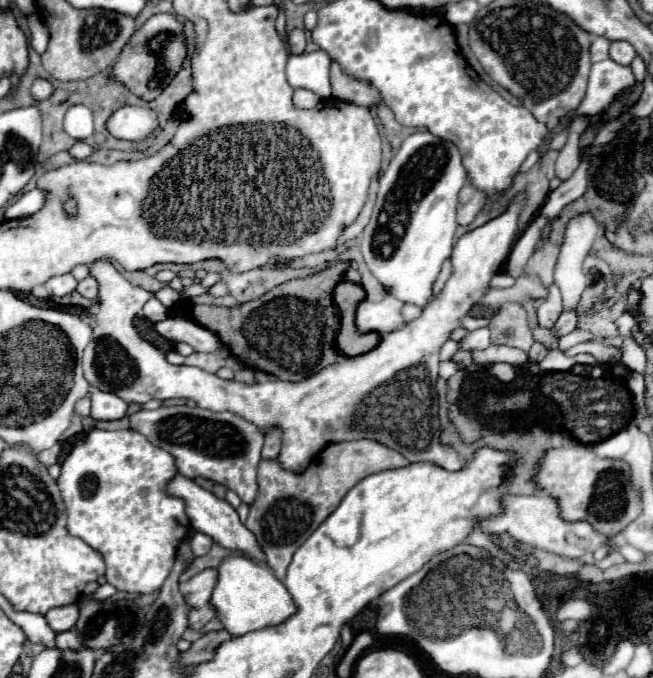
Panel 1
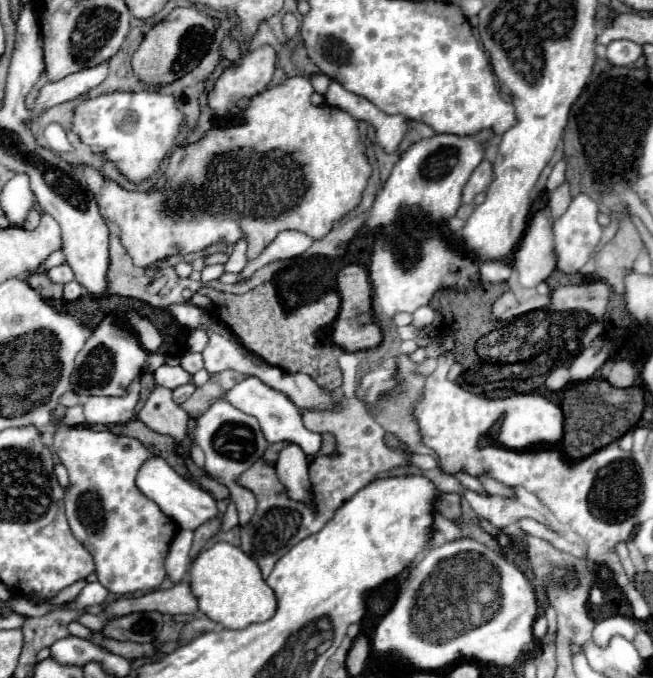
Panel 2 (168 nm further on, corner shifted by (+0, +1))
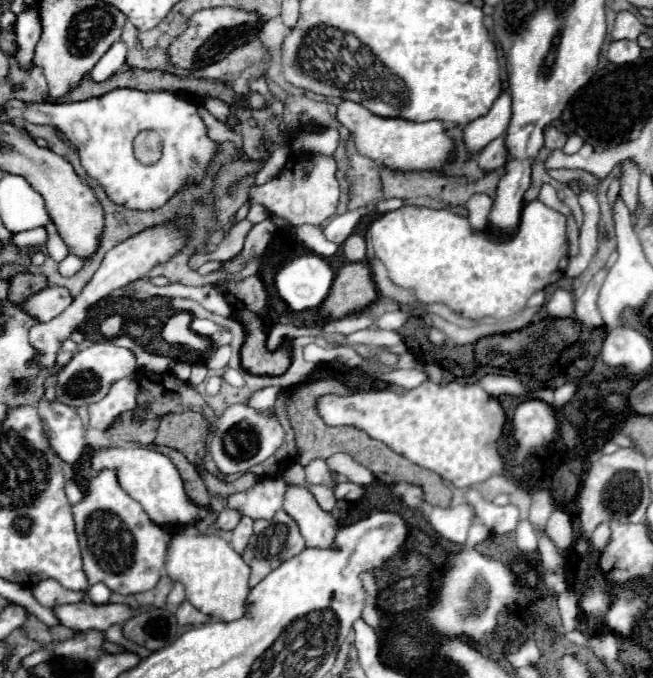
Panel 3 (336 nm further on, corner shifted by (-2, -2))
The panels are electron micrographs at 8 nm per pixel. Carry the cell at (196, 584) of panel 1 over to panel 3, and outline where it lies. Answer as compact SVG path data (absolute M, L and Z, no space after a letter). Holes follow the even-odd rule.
M70 603L70 605L56 605L52 609L52 613L56 615L56 619L64 625L64 627L70 627L74 631L86 631L86 629L100 629L100 631L106 631L110 625L122 625L128 617L132 617L132 611L130 607L126 605L86 605L86 603Z

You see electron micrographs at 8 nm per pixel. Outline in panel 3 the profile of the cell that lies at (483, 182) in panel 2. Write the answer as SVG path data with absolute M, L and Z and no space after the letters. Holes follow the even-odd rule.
M504 135L490 141L478 155L478 165L486 171L494 171L498 167L502 167L508 159L508 149L504 145Z

